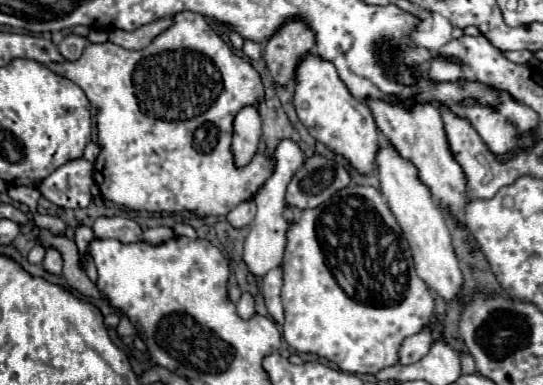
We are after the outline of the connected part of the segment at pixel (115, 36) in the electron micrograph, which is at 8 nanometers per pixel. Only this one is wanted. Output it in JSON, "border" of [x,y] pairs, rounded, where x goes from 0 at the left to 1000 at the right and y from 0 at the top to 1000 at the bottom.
{"border":[[[293,49],[282,60],[271,60],[249,81],[223,81],[208,75],[201,81],[201,106],[212,117],[223,117],[230,127],[267,127],[297,81],[304,81],[315,65],[315,49]]]}

